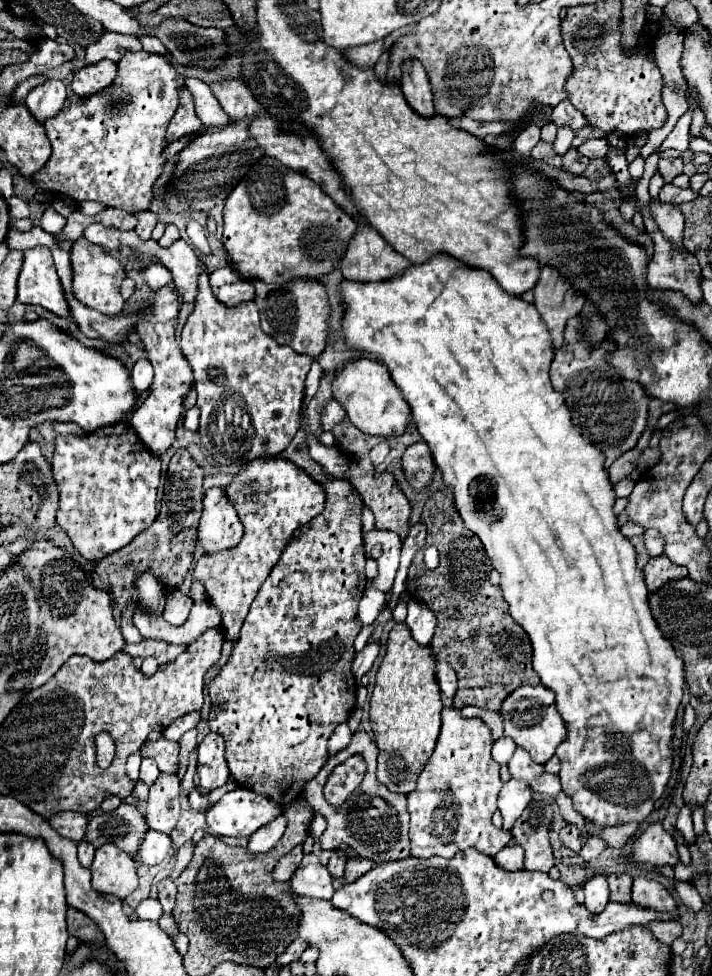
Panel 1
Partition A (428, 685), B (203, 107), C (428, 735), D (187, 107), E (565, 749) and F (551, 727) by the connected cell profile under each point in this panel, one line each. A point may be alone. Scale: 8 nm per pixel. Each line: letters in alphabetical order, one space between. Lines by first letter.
A C
B
D
E
F

